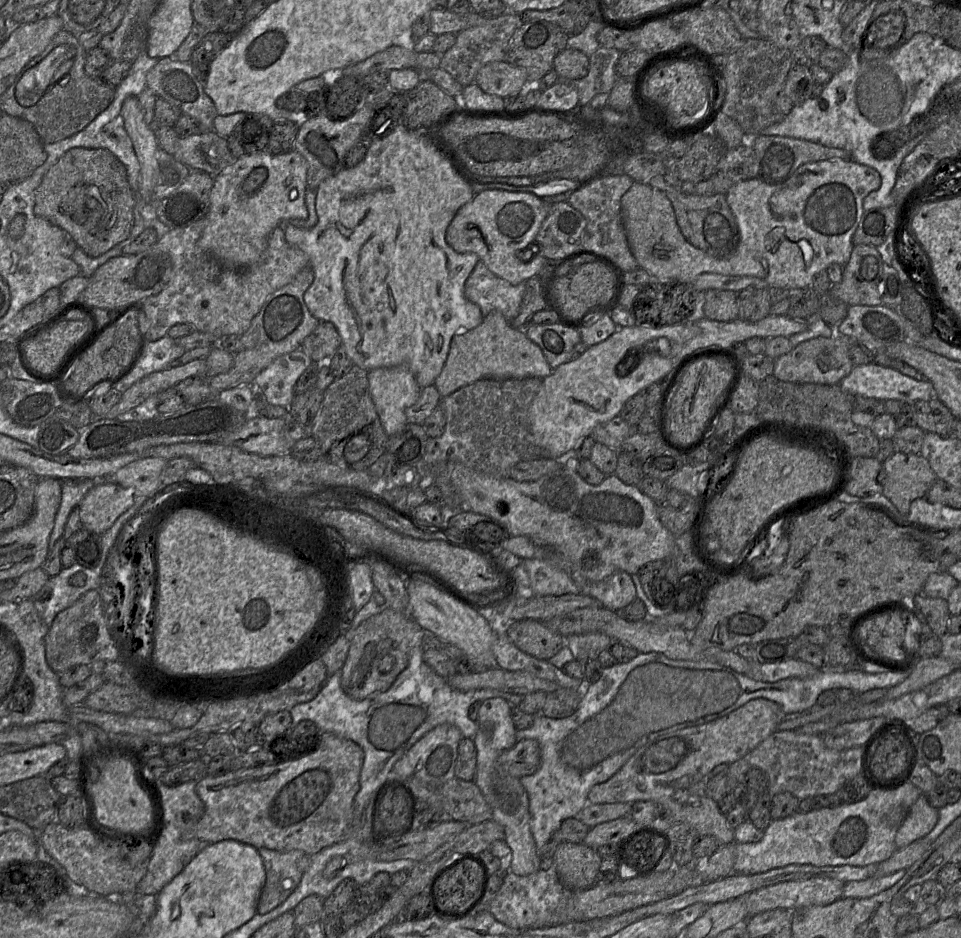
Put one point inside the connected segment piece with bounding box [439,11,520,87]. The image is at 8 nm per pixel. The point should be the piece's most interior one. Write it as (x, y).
(488, 41)

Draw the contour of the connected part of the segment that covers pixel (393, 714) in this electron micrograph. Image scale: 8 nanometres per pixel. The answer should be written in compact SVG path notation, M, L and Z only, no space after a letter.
M422 645L421 646L416 646L415 648L412 649L412 655L411 655L411 657L409 659L408 666L399 674L399 676L397 677L395 682L392 684L392 686L385 692L374 693L374 694L366 697L363 700L354 700L354 699L350 698L349 696L347 696L345 694L345 692L343 691L343 689L341 688L341 684L340 684L341 673L340 672L336 672L336 673L328 676L327 680L322 685L322 689L319 691L319 693L317 694L317 696L315 698L313 698L309 702L304 702L304 703L297 704L289 711L290 715L292 717L292 723L291 723L292 726L296 726L299 722L301 722L303 720L310 720L310 721L312 721L312 722L314 722L316 724L316 726L319 729L319 733L331 733L331 734L335 734L335 735L340 736L340 737L344 737L344 738L350 739L350 740L356 742L364 751L364 760L363 760L363 765L362 765L362 768L361 768L361 772L360 772L360 789L359 789L358 793L356 794L356 796L354 798L354 805L353 805L354 813L355 813L355 819L357 819L357 835L350 836L349 838L341 841L343 843L341 843L339 845L339 853L343 853L343 855L346 854L347 852L349 852L351 849L353 849L355 847L359 847L363 842L370 842L370 841L362 841L361 839L358 838L358 821L361 820L361 815L362 815L364 809L366 808L366 806L371 801L371 799L375 798L375 800L377 800L378 796L380 795L381 790L385 786L386 779L388 779L389 773L392 770L394 764L422 736L424 736L426 733L431 731L436 726L438 726L440 724L448 723L448 724L456 726L461 731L461 733L462 733L464 738L473 739L475 737L476 733L477 733L477 730L478 730L478 723L476 721L471 720L469 718L469 707L470 707L470 705L472 703L482 702L482 701L484 701L486 699L493 698L493 697L501 697L501 698L505 699L511 705L511 707L513 708L513 707L517 707L519 705L519 703L521 702L521 700L523 699L523 697L524 697L524 695L521 695L521 694L504 692L504 691L501 691L501 690L496 690L496 689L491 689L491 688L482 688L482 689L469 690L469 691L460 691L460 690L454 689L453 687L451 687L448 684L447 679L445 679L442 676L438 675L431 667L429 667L424 662L424 660L423 660L423 653L424 653L424 648L423 648Z

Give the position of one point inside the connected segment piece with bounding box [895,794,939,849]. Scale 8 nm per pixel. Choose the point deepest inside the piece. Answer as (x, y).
(922, 818)

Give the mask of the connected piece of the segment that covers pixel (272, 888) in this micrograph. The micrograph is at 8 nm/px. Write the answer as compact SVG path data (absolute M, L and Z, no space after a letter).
M259 848L258 851L263 860L266 879L257 913L264 915L283 903L296 889L310 864L310 856L300 850L279 852Z

